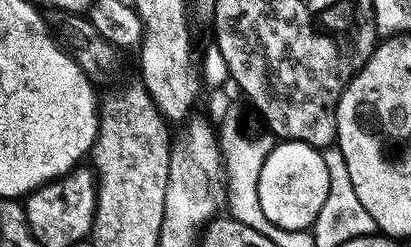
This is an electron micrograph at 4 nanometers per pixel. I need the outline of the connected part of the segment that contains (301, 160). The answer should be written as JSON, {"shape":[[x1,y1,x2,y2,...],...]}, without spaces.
{"shape":[[291,141,278,142,263,161,259,174,259,205,263,214,279,229,308,231,313,226,323,201,327,201,331,177,327,177,327,161,318,148]]}

